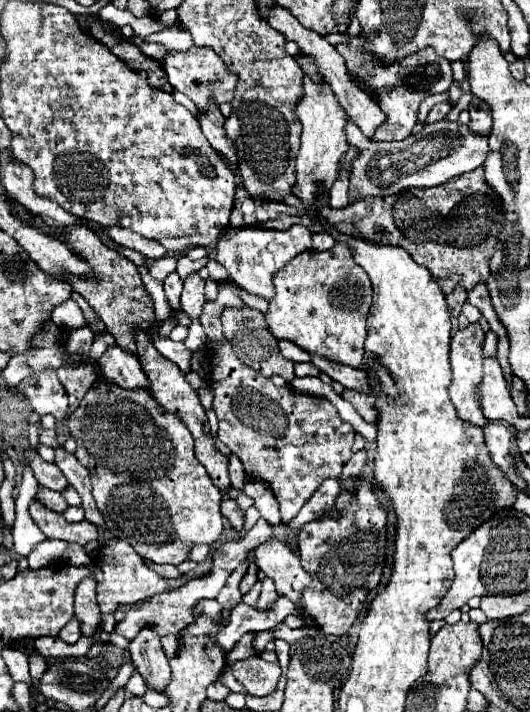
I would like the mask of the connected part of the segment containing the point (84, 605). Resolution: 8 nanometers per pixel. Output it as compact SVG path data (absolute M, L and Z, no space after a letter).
M85 577L81 585L77 585L75 617L81 625L83 635L93 635L97 625L101 623L101 611L99 611L95 587L97 587L97 581L93 577Z

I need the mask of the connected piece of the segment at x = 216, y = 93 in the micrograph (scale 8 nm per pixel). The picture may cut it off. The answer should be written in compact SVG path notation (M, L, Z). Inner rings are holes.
M159 45L155 49L141 49L141 53L147 55L147 57L157 59L163 65L163 69L165 69L171 87L181 91L181 93L185 93L197 105L199 111L203 111L207 107L207 101L211 97L215 99L217 105L233 101L233 93L235 93L235 85L237 85L237 75L233 75L219 57L213 57L213 49L191 47L185 53L177 53L177 51L169 51L163 45Z

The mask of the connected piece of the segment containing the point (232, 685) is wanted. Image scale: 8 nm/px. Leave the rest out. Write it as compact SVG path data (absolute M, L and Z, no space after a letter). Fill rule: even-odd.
M225 667L223 669L223 673L221 673L221 677L219 677L219 681L225 685L225 687L229 687L231 691L235 691L235 693L245 693L245 687L239 687L239 683L235 681L235 677L233 677L233 673Z

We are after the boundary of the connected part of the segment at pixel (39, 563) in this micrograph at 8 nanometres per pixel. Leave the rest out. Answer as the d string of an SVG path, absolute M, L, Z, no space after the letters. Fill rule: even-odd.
M45 539L41 545L35 547L35 551L27 557L29 561L29 569L41 569L41 567L47 567L49 563L57 561L63 557L65 553L65 547L69 543L65 541L55 541L55 539Z

